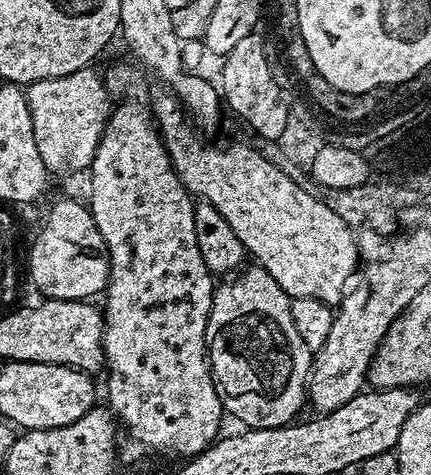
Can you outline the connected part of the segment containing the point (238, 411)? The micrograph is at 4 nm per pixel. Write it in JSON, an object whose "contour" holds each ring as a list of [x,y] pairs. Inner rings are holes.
{"contour":[[[259,265],[245,266],[235,277],[229,278],[215,288],[212,293],[212,308],[206,325],[208,343],[208,365],[212,369],[212,379],[220,394],[225,412],[232,415],[245,428],[270,429],[287,427],[297,418],[308,399],[308,375],[312,371],[314,353],[302,341],[290,317],[292,299]]]}

